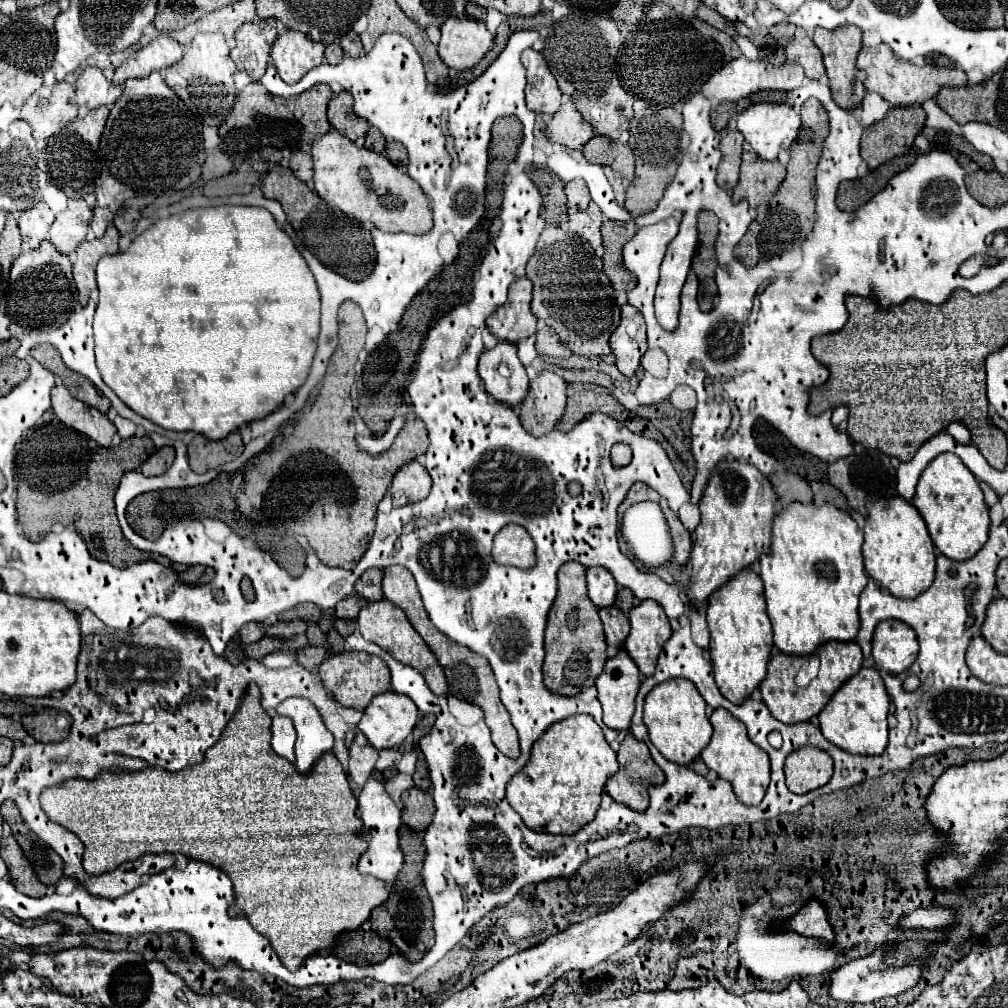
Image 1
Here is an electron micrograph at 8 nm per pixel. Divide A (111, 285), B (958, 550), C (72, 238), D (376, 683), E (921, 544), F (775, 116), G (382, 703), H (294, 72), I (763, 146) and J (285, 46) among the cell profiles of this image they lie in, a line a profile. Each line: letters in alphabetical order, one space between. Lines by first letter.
A
B
C
D
E
F I
G
H J

